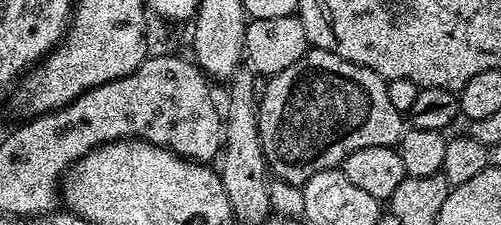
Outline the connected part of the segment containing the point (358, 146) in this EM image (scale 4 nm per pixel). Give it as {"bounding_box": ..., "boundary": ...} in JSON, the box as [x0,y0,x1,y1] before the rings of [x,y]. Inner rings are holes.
{"bounding_box":[257,47,407,186],"boundary":[[[310,47],[305,56],[295,62],[295,66],[287,66],[287,70],[268,77],[265,91],[259,96],[257,117],[270,173],[278,181],[298,186],[323,170],[338,167],[347,157],[355,154],[355,150],[363,150],[363,146],[392,148],[400,144],[401,136],[407,130],[406,117],[395,110],[387,99],[387,81],[384,78],[327,50],[314,47]]]}

